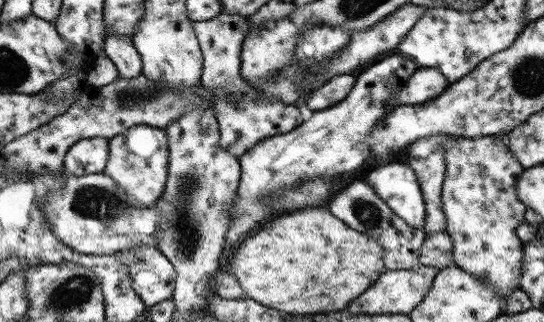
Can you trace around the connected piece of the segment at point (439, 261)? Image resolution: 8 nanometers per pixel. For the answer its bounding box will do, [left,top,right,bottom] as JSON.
[419,231,454,268]

